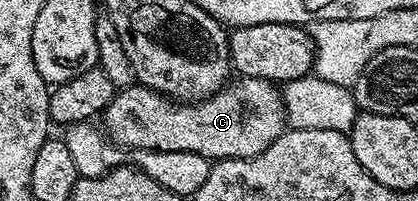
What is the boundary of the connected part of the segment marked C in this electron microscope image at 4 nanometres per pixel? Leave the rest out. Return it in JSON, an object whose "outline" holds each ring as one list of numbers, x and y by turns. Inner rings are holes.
{"outline":[[245,77,228,81,213,96,190,104,132,84,116,92,101,115,103,133,124,151,197,152,209,160,257,156,283,135,287,125,280,87,260,78]]}

